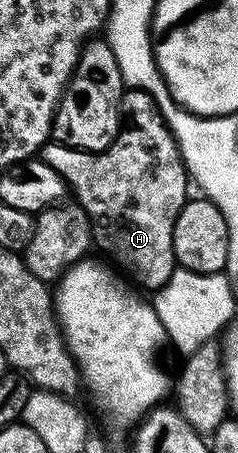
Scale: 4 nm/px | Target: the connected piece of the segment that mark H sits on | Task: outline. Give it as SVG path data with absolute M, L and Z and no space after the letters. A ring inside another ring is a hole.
M138 88L126 91L121 110L123 127L107 150L81 152L50 142L41 149L39 158L64 178L72 195L77 195L76 203L87 214L96 247L101 247L118 269L126 268L134 285L156 290L171 278L175 267L173 231L190 195L191 180L177 139L151 94Z

